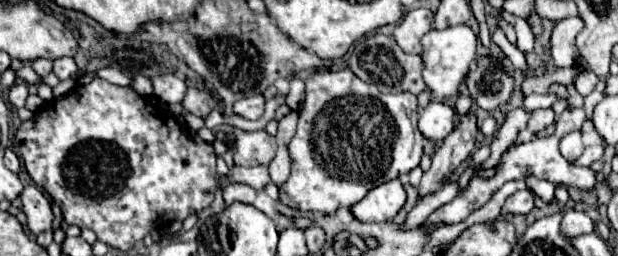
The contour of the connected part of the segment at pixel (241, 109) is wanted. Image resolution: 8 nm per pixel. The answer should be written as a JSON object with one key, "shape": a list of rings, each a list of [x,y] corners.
{"shape":[[[259,94],[259,96],[237,100],[237,104],[233,104],[233,112],[247,120],[257,120],[263,116],[263,106],[265,106],[265,98]]]}

